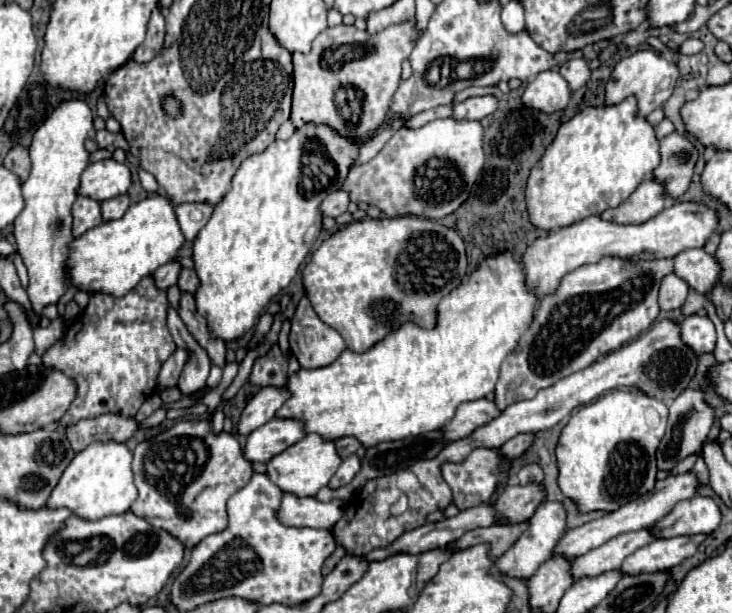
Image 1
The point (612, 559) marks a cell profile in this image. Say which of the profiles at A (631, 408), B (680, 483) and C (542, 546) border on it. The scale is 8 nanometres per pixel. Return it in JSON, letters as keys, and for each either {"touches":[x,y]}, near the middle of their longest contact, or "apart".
{"A":"apart","B":{"touches":[609,539]},"C":"apart"}

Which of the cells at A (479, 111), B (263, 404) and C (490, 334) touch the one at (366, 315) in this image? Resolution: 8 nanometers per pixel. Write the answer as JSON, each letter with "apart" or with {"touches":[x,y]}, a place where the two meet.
{"A":"apart","B":"apart","C":{"touches":[412,322]}}

